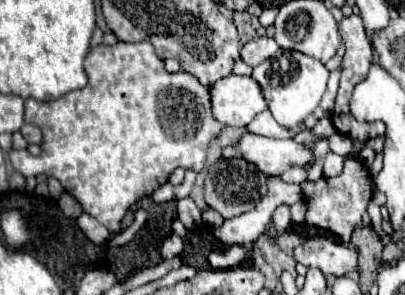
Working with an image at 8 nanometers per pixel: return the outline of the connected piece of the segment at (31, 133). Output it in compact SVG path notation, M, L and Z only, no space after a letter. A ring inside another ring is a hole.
M23 124L21 134L25 136L25 140L27 140L29 144L41 144L41 142L43 142L43 134L41 134L41 130L39 130L37 126L33 126L33 124Z

